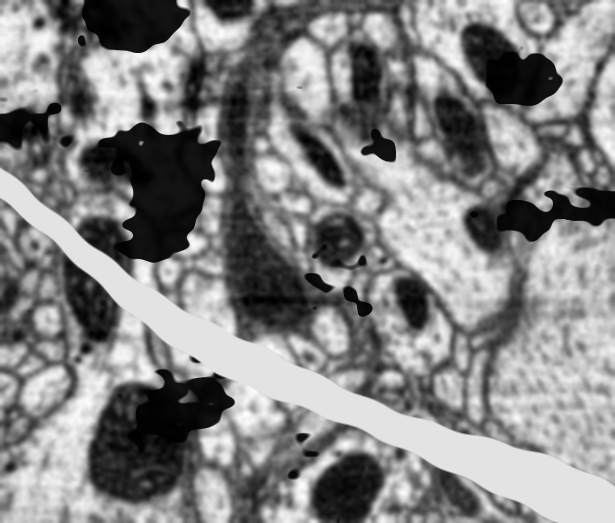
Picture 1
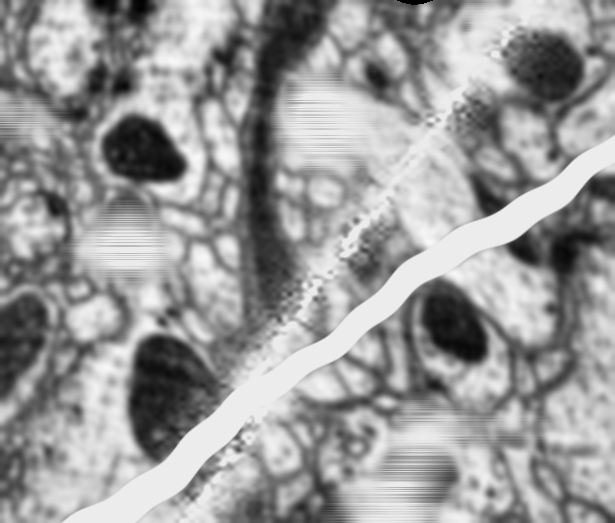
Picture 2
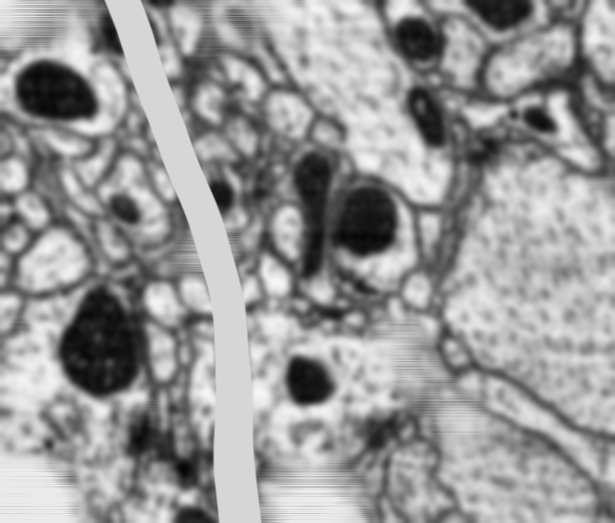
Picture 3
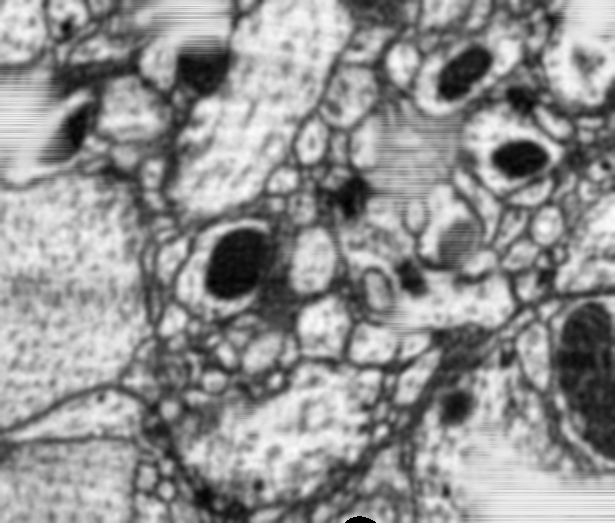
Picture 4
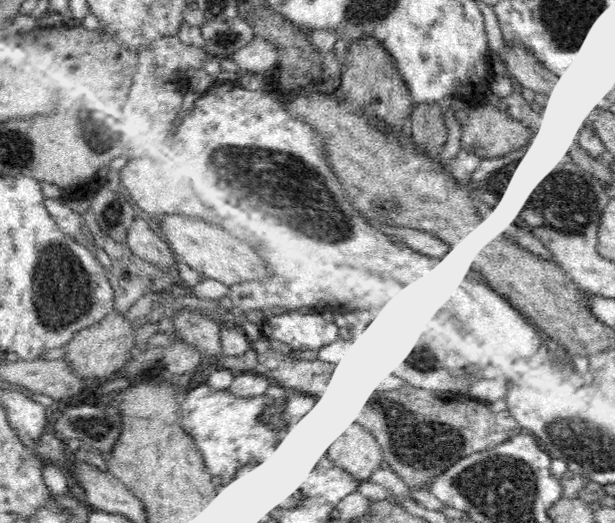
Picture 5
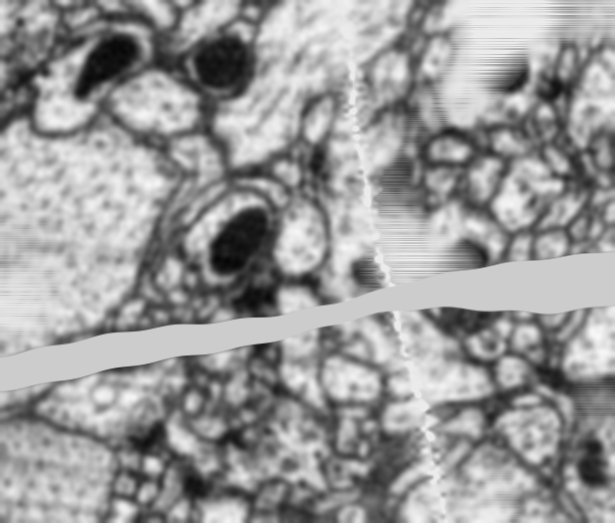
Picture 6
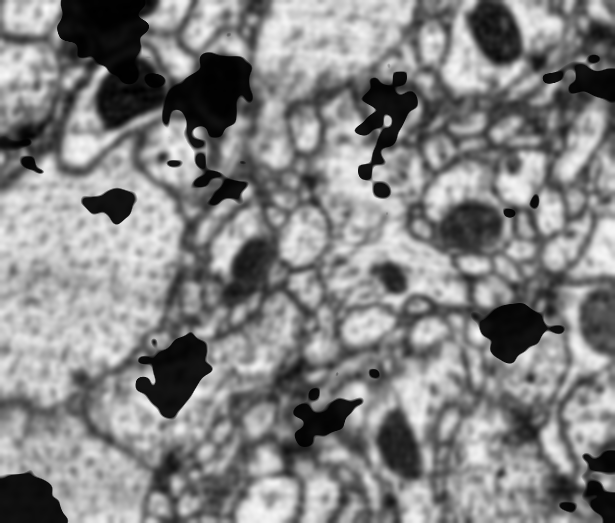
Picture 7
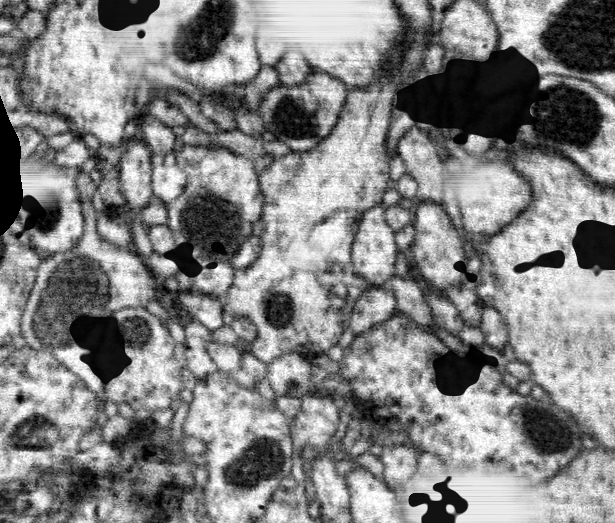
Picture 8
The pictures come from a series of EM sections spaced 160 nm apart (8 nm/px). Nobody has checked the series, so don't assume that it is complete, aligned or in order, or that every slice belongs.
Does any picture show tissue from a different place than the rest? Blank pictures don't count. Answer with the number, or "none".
5

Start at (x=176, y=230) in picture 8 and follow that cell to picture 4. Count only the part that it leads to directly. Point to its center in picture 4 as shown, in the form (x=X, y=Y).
(x=453, y=232)

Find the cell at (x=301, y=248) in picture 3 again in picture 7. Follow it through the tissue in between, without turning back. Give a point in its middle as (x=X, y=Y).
(x=303, y=237)

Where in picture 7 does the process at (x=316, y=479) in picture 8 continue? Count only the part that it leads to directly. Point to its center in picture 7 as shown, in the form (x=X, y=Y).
(x=322, y=493)

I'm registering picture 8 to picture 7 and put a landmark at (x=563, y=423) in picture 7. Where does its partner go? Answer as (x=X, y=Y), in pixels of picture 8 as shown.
(x=90, y=405)

